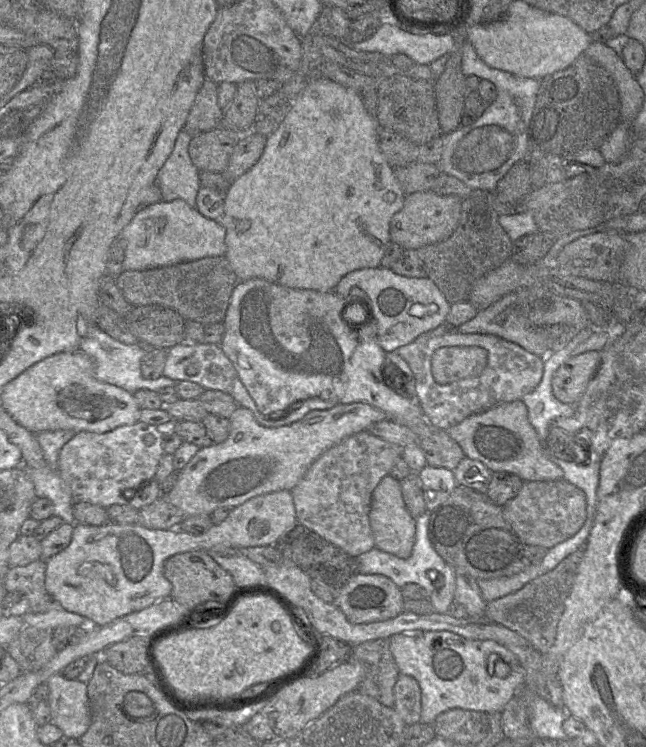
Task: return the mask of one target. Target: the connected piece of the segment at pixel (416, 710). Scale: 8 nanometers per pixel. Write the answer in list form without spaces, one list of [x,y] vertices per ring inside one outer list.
[[[400,674],[394,686],[394,709],[407,724],[415,724],[421,719],[421,689],[411,676]]]

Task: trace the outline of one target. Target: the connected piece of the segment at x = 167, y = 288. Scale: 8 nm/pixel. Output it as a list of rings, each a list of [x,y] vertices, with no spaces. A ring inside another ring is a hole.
[[[225,256],[204,257],[147,270],[127,270],[116,277],[124,299],[132,306],[158,304],[177,311],[186,321],[210,325],[223,322],[237,276]]]

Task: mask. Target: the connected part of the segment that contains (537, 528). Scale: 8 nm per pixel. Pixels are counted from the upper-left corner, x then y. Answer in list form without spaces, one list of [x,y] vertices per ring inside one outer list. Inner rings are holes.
[[[563,479],[524,481],[518,494],[503,506],[503,516],[523,544],[549,549],[583,526],[587,518],[585,493]]]

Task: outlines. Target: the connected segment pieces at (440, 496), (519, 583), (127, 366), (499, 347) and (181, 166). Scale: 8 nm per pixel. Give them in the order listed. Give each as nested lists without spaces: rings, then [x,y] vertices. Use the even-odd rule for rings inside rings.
[[[427,464],[418,473],[423,485],[426,511],[432,512],[442,504],[457,486],[453,470]]]
[[[541,562],[532,563],[526,569],[512,576],[478,580],[482,598],[488,603],[522,588],[531,580],[543,575]]]
[[[98,325],[94,326],[81,341],[79,349],[93,359],[95,377],[101,382],[118,386],[133,394],[141,389],[158,392],[162,388],[175,386],[176,382],[165,376],[160,376],[153,380],[142,376],[141,360],[148,348],[141,343],[134,345],[124,344],[109,336]]]
[[[447,324],[421,334],[411,343],[394,351],[408,363],[413,373],[415,381],[414,398],[419,403],[424,417],[433,426],[444,430],[448,430],[474,414],[487,411],[503,403],[522,400],[541,382],[545,359],[498,336],[478,333],[465,334]],[[449,346],[484,348],[488,352],[485,369],[476,377],[449,384],[437,383],[431,371],[432,355],[439,348]]]
[[[184,129],[179,132],[171,154],[157,173],[156,184],[161,191],[161,201],[181,199],[196,208],[196,195],[201,185],[199,170],[188,152],[191,139]]]

